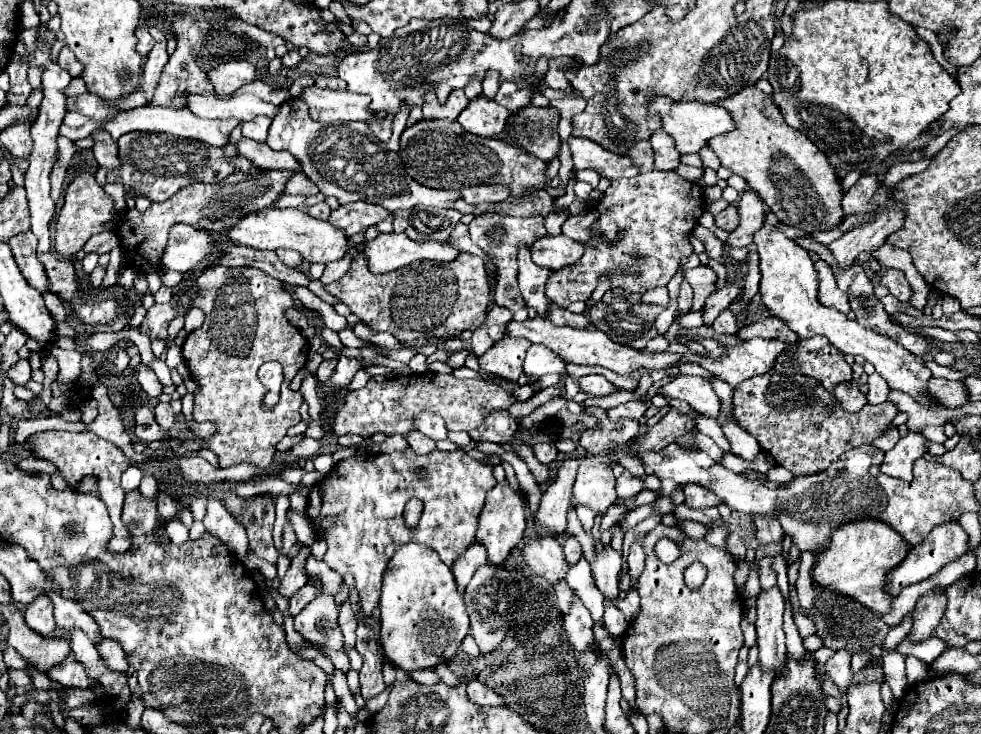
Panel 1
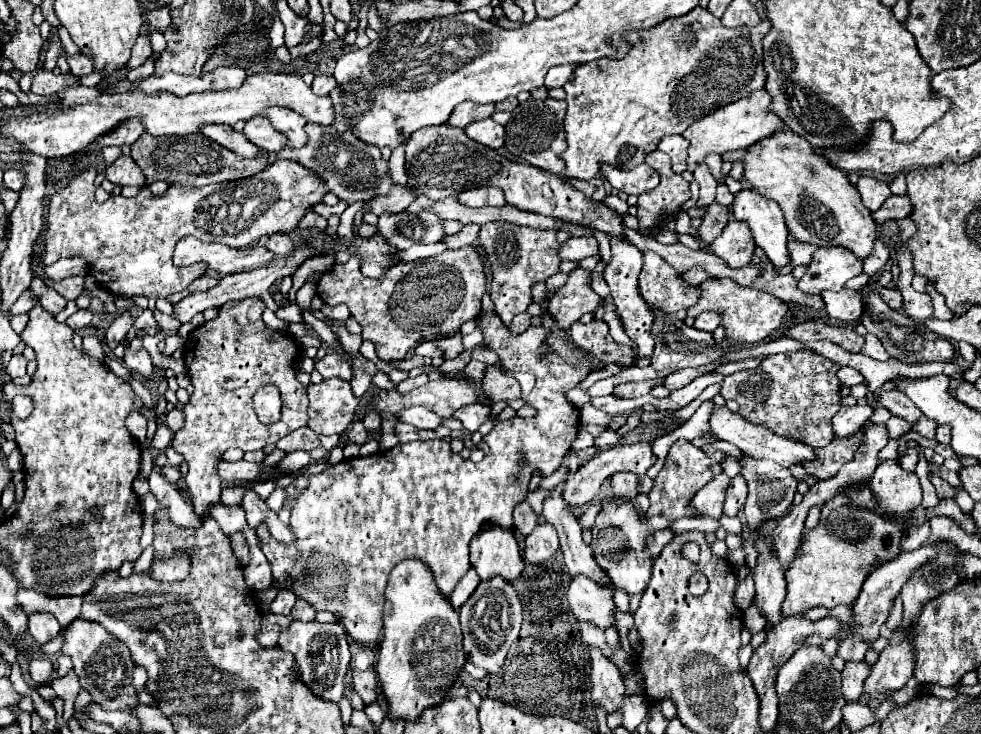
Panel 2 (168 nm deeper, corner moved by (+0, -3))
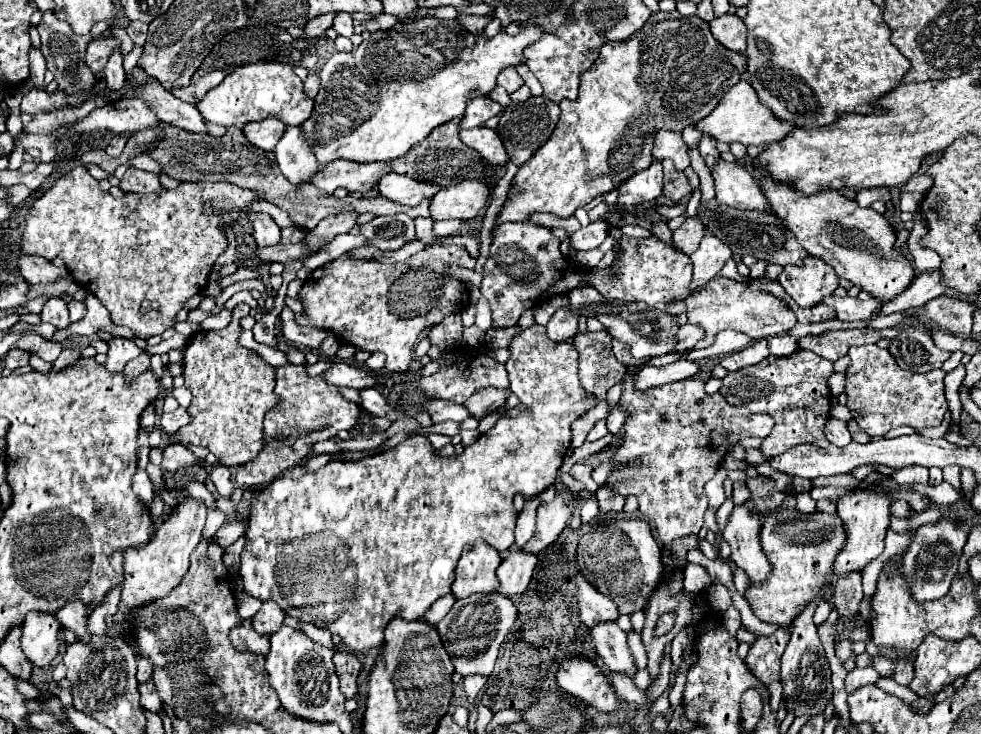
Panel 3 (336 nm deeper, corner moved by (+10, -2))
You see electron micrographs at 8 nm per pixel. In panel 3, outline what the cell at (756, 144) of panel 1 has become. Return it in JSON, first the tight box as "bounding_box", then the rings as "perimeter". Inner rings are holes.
{"bounding_box":[762,178,914,302],"perimeter":[[[762,178],[762,190],[772,206],[772,212],[794,232],[798,242],[810,256],[826,260],[834,266],[840,278],[862,286],[872,298],[890,302],[902,294],[914,280],[914,268],[902,250],[896,250],[896,232],[888,220],[872,208],[860,208],[836,190],[824,190],[814,196],[804,196],[784,184]]]}

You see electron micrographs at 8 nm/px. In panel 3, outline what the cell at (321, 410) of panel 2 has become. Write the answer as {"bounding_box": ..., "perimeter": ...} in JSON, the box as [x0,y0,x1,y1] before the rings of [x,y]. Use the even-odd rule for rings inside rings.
{"bounding_box":[236,362,360,488],"perimeter":[[[286,362],[276,368],[276,394],[278,404],[264,416],[264,450],[240,466],[236,472],[236,484],[242,488],[266,486],[286,470],[300,466],[310,456],[310,450],[316,442],[336,438],[340,430],[354,428],[360,418],[360,406],[342,398],[336,386],[328,384],[322,376],[310,378],[304,366]]]}

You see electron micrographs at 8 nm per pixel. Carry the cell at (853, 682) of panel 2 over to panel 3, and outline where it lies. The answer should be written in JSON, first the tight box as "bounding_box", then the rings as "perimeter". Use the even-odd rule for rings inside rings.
{"bounding_box":[846,668,880,694],"perimeter":[[[854,668],[854,670],[848,672],[848,676],[846,676],[846,692],[852,694],[852,692],[858,690],[860,686],[876,684],[878,678],[880,678],[880,674],[878,674],[874,668]]]}

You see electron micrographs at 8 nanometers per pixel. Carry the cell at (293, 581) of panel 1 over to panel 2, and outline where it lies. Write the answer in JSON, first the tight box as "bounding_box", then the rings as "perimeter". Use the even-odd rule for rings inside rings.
{"bounding_box":[270,589,296,615],"perimeter":[[[290,589],[278,591],[276,599],[270,603],[270,611],[280,613],[280,615],[290,615],[290,609],[292,609],[294,601],[296,601],[296,595]]]}

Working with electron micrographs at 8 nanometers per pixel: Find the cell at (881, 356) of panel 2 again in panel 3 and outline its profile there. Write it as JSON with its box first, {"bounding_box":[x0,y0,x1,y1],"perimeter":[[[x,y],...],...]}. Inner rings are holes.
{"bounding_box":[846,344,948,436],"perimeter":[[[876,344],[852,346],[848,350],[850,364],[846,370],[846,394],[848,410],[852,412],[858,426],[868,436],[884,436],[888,430],[898,426],[926,428],[940,426],[948,408],[944,398],[944,374],[942,370],[930,370],[926,374],[914,374],[902,370],[892,354]]]}

